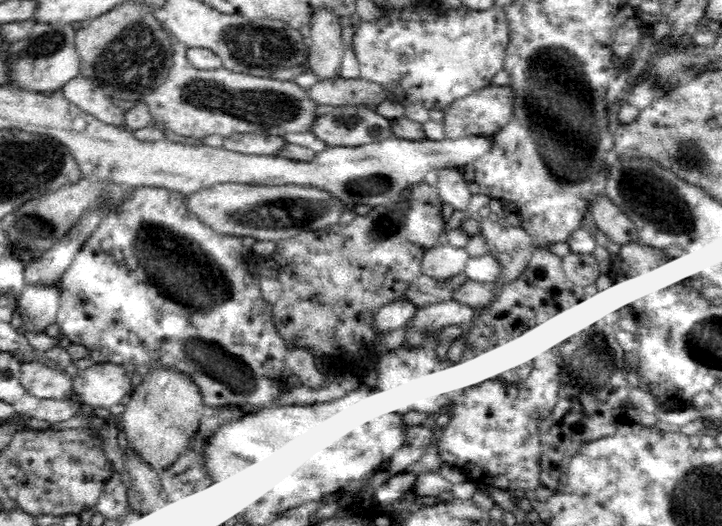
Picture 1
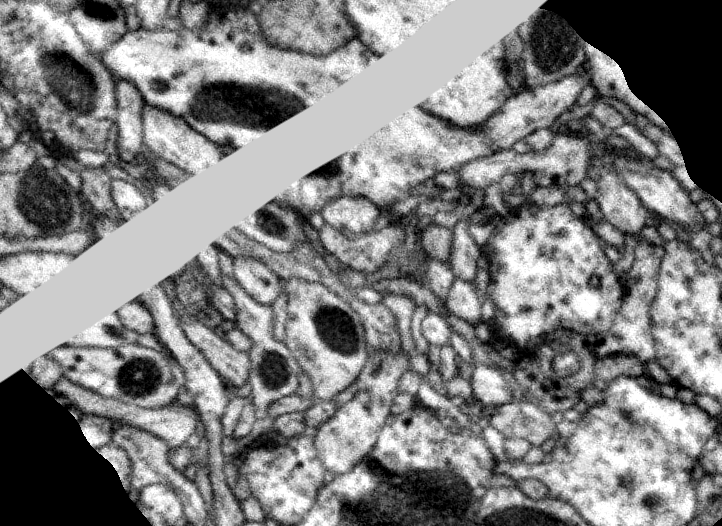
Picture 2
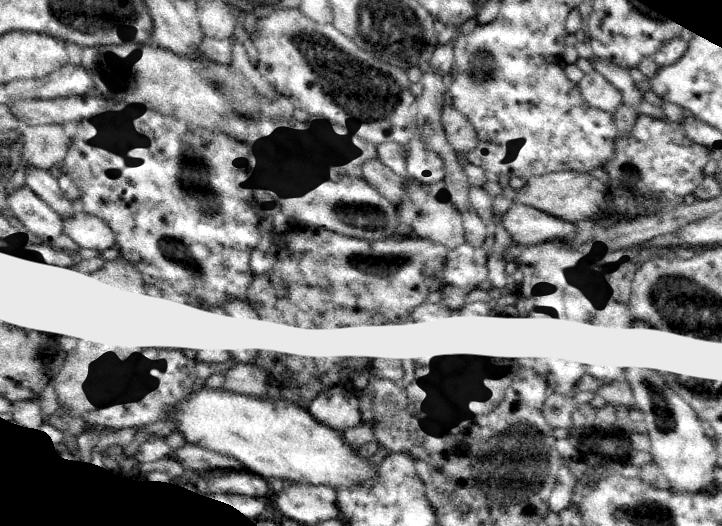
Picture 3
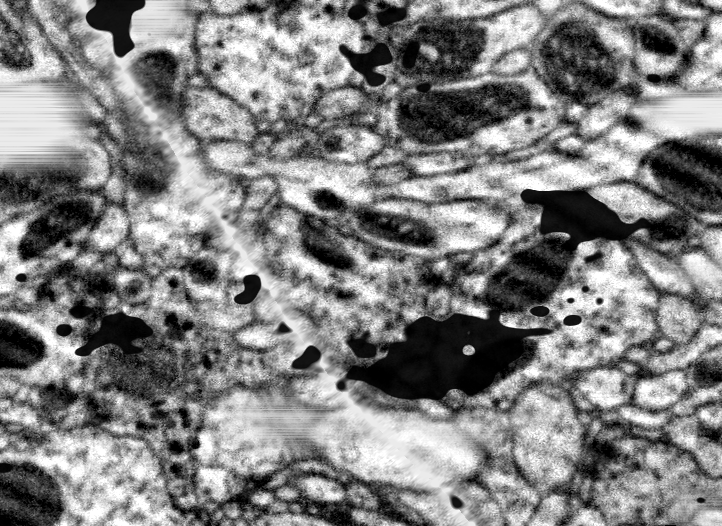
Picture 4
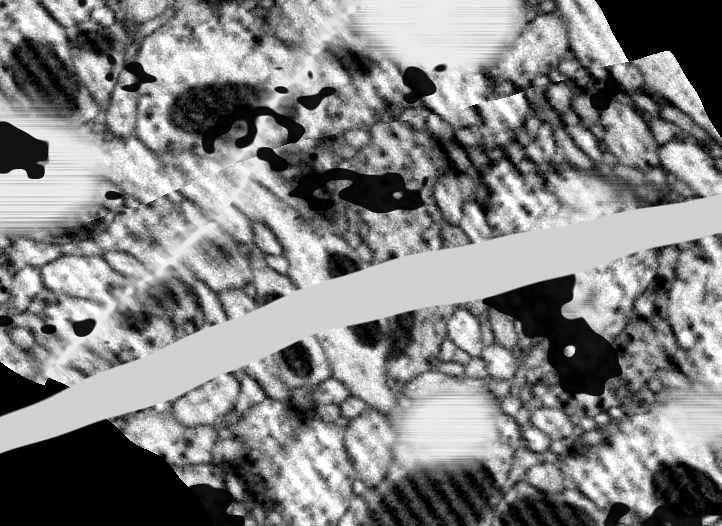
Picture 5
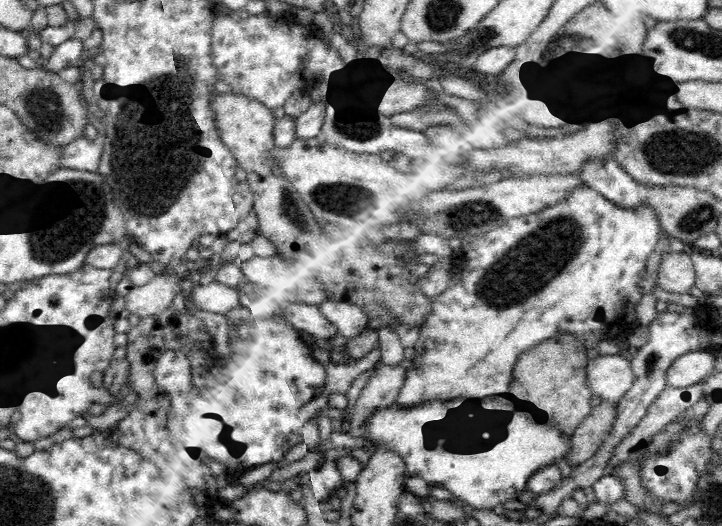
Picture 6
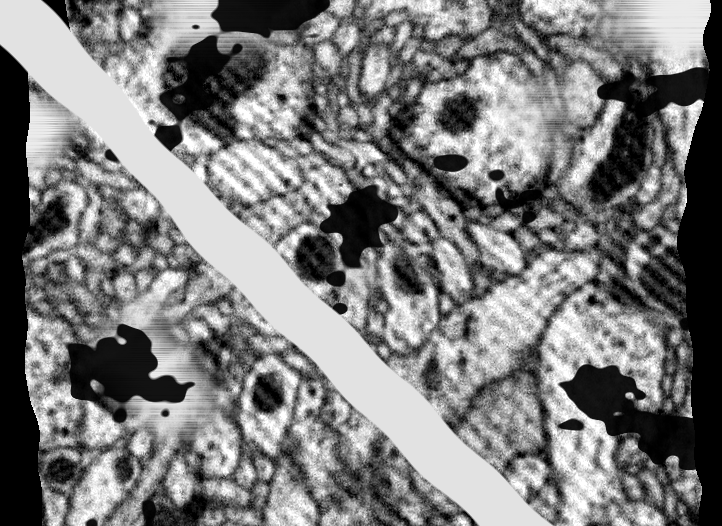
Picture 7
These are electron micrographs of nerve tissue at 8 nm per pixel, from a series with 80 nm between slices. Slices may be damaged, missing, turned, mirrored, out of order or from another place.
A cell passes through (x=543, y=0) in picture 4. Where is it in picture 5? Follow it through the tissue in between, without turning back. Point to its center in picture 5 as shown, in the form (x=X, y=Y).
(x=27, y=282)

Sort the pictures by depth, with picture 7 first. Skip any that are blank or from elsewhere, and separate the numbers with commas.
7, 2, 6, 5, 1, 4, 3

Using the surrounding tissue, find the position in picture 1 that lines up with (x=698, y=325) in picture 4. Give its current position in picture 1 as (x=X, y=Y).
(x=15, y=326)

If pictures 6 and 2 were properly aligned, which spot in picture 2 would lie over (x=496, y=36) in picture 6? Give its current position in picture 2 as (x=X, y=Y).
(x=118, y=329)

